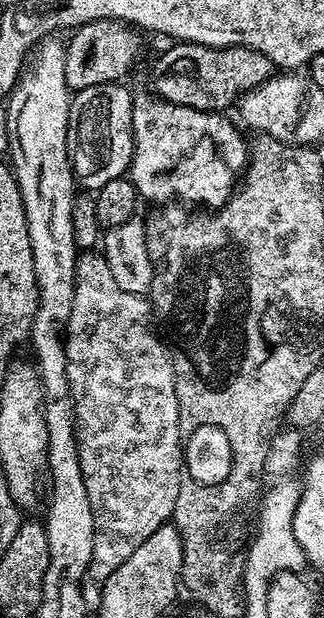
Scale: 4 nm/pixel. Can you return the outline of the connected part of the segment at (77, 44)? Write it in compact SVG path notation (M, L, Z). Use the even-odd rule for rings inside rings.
M93 21L73 30L71 41L65 42L64 79L72 91L112 85L121 82L130 73L138 57L138 41L135 30L120 21Z

